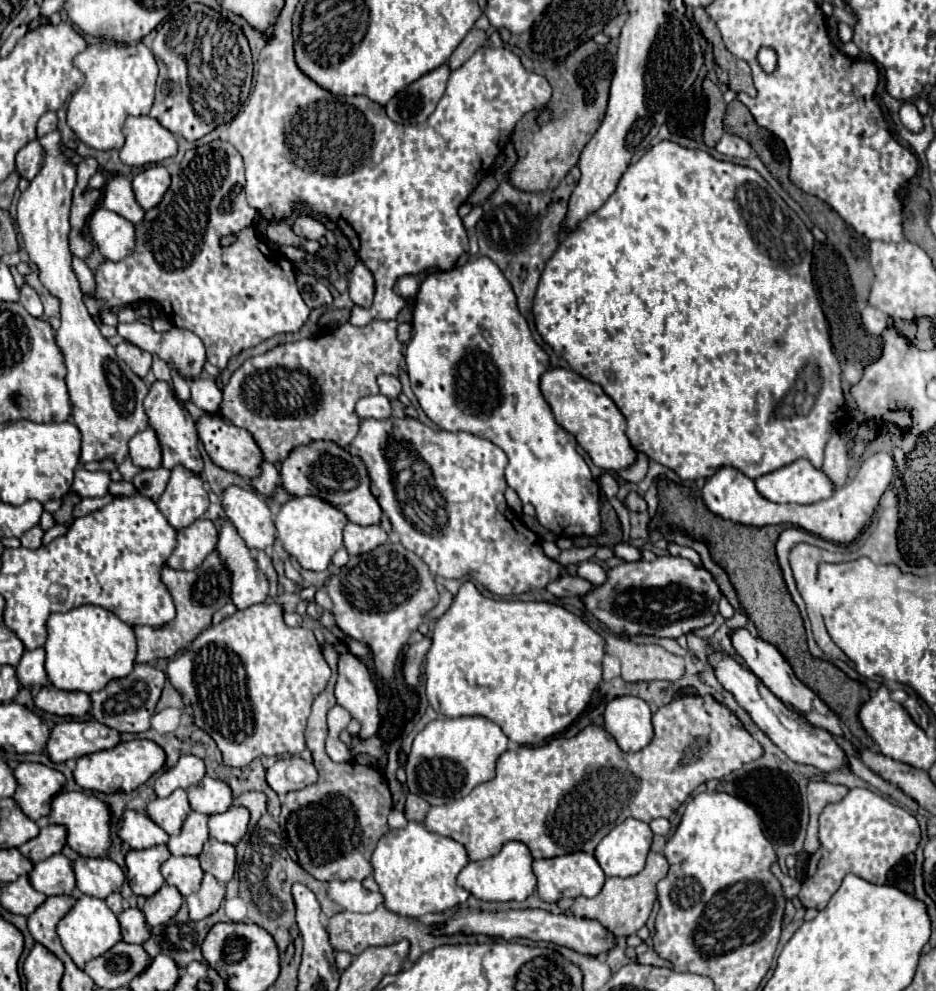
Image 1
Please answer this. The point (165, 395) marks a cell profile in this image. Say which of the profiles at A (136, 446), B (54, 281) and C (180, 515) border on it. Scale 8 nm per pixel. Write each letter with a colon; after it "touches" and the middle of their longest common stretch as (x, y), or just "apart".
A: touches (158, 441)
B: touches (144, 408)
C: touches (186, 469)

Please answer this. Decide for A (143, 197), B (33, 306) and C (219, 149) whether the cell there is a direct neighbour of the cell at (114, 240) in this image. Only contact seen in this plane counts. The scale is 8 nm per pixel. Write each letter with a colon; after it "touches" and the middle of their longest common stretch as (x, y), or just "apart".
A: apart
B: apart
C: touches (132, 250)

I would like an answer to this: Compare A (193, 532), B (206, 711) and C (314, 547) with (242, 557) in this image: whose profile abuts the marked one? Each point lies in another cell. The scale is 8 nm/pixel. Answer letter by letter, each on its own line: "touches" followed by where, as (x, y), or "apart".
A: touches (217, 539)
B: touches (251, 605)
C: apart

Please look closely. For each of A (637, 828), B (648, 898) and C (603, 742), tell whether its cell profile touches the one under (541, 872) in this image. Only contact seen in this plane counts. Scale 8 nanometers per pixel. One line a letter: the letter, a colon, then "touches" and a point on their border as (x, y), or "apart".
A: touches (600, 865)
B: touches (595, 895)
C: touches (565, 853)

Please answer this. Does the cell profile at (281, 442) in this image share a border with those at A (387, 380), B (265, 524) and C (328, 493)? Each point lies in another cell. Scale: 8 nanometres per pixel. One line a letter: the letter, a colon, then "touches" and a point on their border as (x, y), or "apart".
A: touches (379, 375)
B: apart
C: touches (309, 443)

